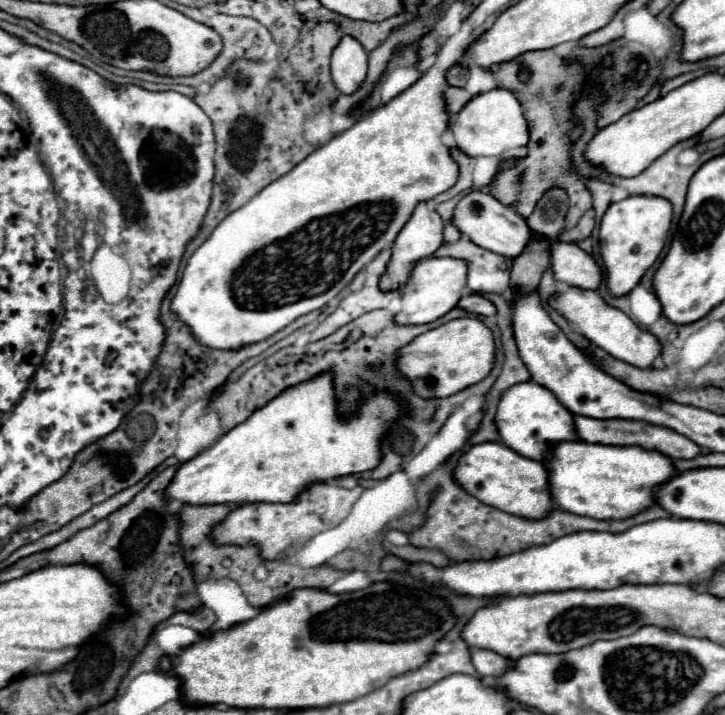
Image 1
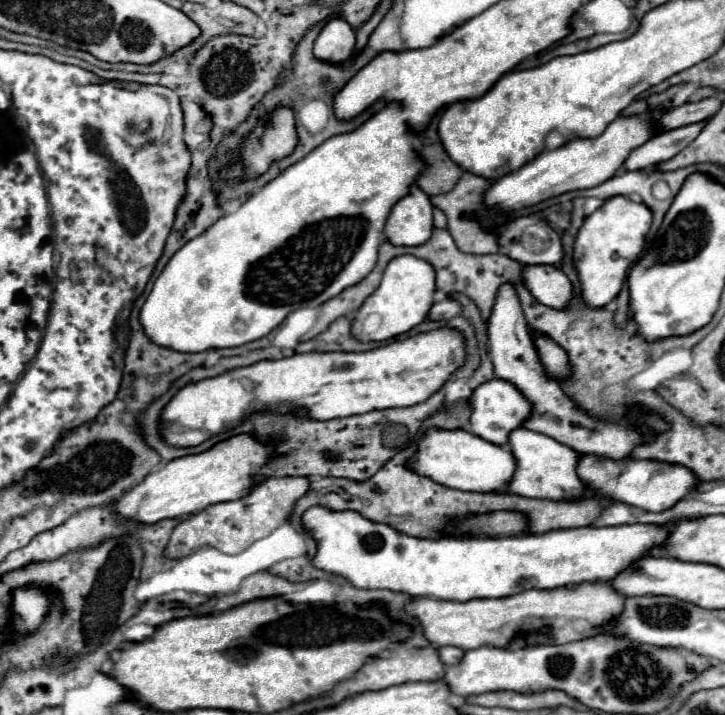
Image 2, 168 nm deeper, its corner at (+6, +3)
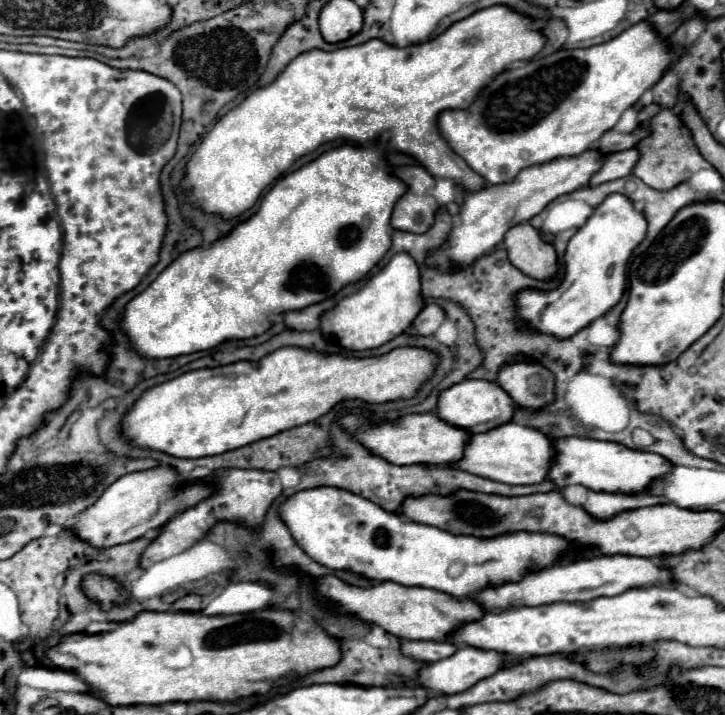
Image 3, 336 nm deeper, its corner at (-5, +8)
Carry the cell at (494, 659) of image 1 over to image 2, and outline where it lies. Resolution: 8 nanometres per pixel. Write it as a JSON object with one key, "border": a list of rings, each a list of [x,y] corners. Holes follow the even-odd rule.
{"border":[[[437,647],[437,653],[443,665],[455,665],[463,657],[463,651],[457,647]]]}

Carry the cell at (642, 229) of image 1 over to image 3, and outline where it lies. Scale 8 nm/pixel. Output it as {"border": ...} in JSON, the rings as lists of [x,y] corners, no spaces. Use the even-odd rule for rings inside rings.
{"border":[[[620,194],[608,196],[594,210],[594,214],[588,218],[588,222],[570,238],[566,256],[564,256],[564,276],[562,276],[562,282],[558,284],[558,288],[554,288],[550,292],[524,290],[516,296],[520,316],[524,320],[528,320],[530,326],[538,328],[544,334],[550,334],[556,338],[568,338],[568,336],[576,334],[578,330],[582,330],[584,326],[588,326],[590,322],[594,322],[596,318],[600,318],[602,314],[606,314],[610,308],[614,308],[620,302],[620,298],[626,290],[626,266],[628,266],[628,260],[630,260],[634,248],[644,240],[646,228],[648,228],[648,220],[644,220],[644,214],[634,208],[634,204],[632,204],[632,200],[628,200],[628,196],[620,196]]]}

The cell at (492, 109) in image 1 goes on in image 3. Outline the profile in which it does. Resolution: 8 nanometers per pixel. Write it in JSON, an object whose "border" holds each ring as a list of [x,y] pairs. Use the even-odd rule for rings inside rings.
{"border":[[[642,20],[604,44],[582,50],[560,50],[550,54],[550,58],[538,58],[508,68],[508,72],[496,76],[468,108],[444,110],[438,118],[438,128],[448,146],[462,156],[476,174],[490,184],[510,182],[522,168],[562,156],[578,156],[588,150],[604,132],[614,128],[626,108],[634,106],[640,96],[664,76],[670,64],[670,42],[660,40],[660,36],[652,32],[652,24]]]}

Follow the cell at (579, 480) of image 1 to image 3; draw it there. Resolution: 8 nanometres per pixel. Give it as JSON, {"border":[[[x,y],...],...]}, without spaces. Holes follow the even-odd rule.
{"border":[[[516,422],[502,424],[494,430],[472,434],[472,442],[464,450],[464,458],[454,468],[466,470],[504,484],[540,484],[548,478],[548,460],[552,460],[552,438],[538,428],[520,426]]]}

